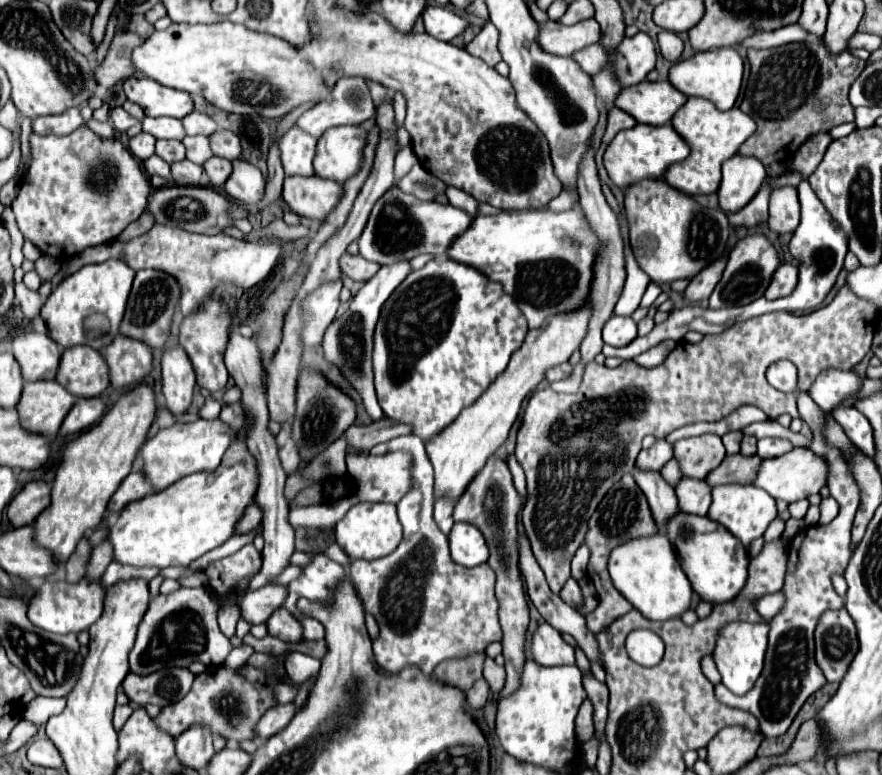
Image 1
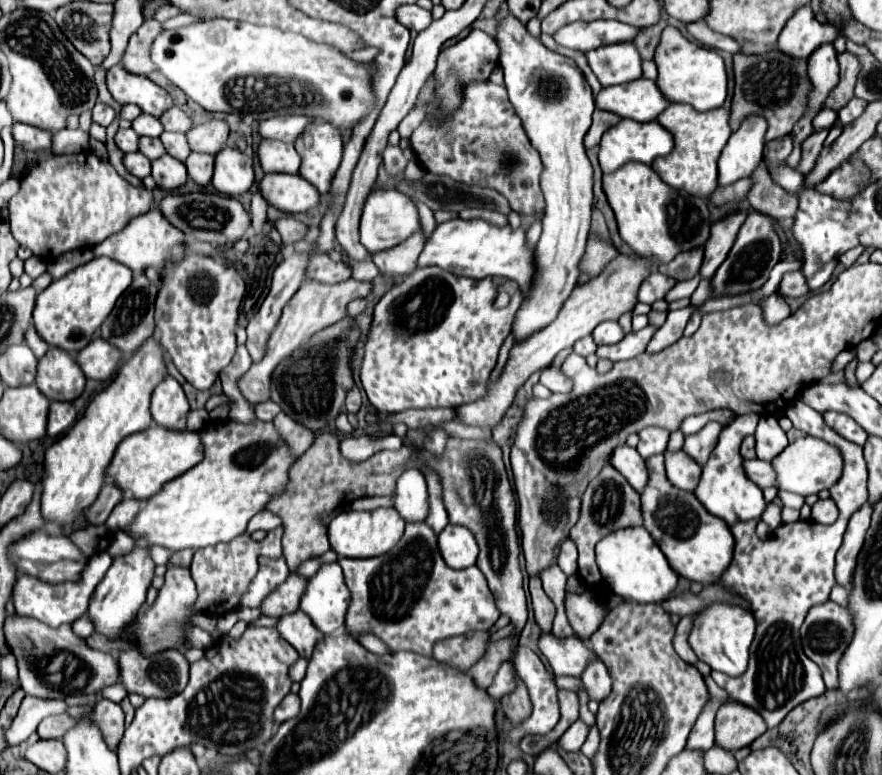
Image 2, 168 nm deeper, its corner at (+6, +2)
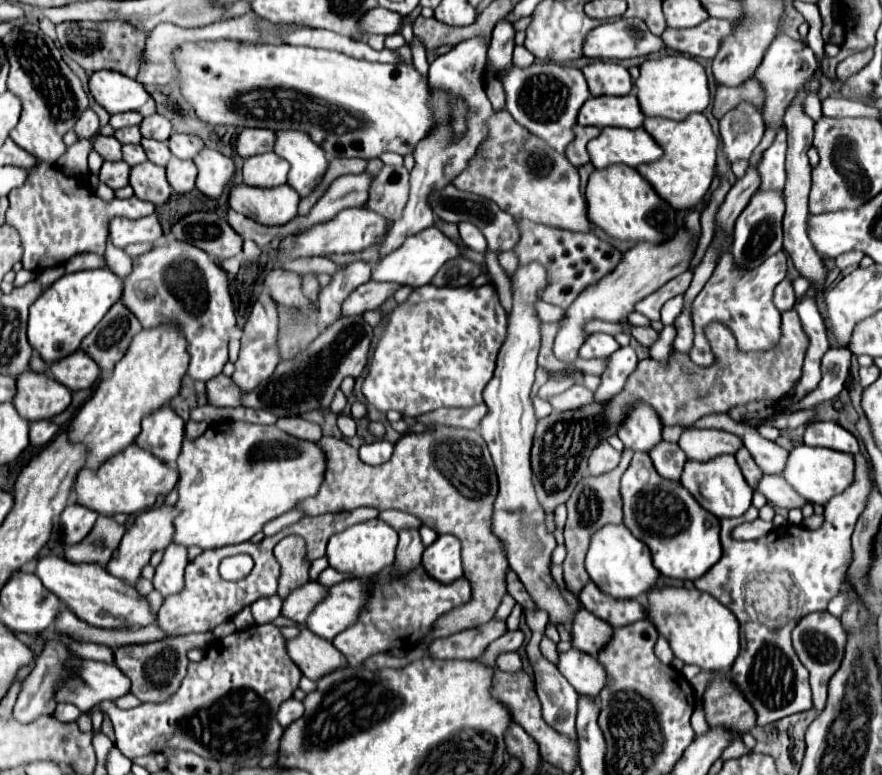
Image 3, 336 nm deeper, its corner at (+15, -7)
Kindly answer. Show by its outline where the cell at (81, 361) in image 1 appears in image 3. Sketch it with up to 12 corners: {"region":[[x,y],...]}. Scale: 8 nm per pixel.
{"region":[[47,374],[17,378],[13,404],[29,422],[51,420],[71,392]]}

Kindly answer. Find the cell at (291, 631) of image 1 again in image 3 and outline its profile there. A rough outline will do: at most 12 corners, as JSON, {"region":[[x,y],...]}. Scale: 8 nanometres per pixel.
{"region":[[301,628],[287,642],[301,672],[317,678],[345,668],[347,660],[331,640]]}

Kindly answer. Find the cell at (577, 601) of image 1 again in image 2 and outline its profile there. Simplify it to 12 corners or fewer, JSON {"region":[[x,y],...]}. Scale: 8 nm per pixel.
{"region":[[566,593],[574,633],[588,639],[604,621],[594,593]]}

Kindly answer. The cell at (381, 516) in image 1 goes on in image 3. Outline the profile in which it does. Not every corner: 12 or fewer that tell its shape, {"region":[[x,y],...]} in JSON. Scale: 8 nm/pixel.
{"region":[[359,522],[329,540],[329,566],[371,578],[393,564],[397,532]]}

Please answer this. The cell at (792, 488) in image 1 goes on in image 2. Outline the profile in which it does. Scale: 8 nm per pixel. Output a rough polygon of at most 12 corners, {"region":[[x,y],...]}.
{"region":[[800,437],[774,461],[776,487],[802,497],[830,489],[842,455]]}

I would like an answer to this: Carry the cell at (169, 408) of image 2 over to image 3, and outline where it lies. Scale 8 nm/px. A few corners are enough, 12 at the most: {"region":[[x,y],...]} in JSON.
{"region":[[163,406],[143,420],[137,446],[173,466],[185,422]]}

